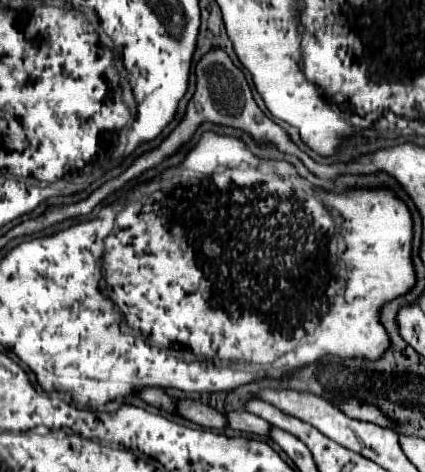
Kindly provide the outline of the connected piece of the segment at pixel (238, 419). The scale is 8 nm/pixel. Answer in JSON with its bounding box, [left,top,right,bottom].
[226,410,270,436]

